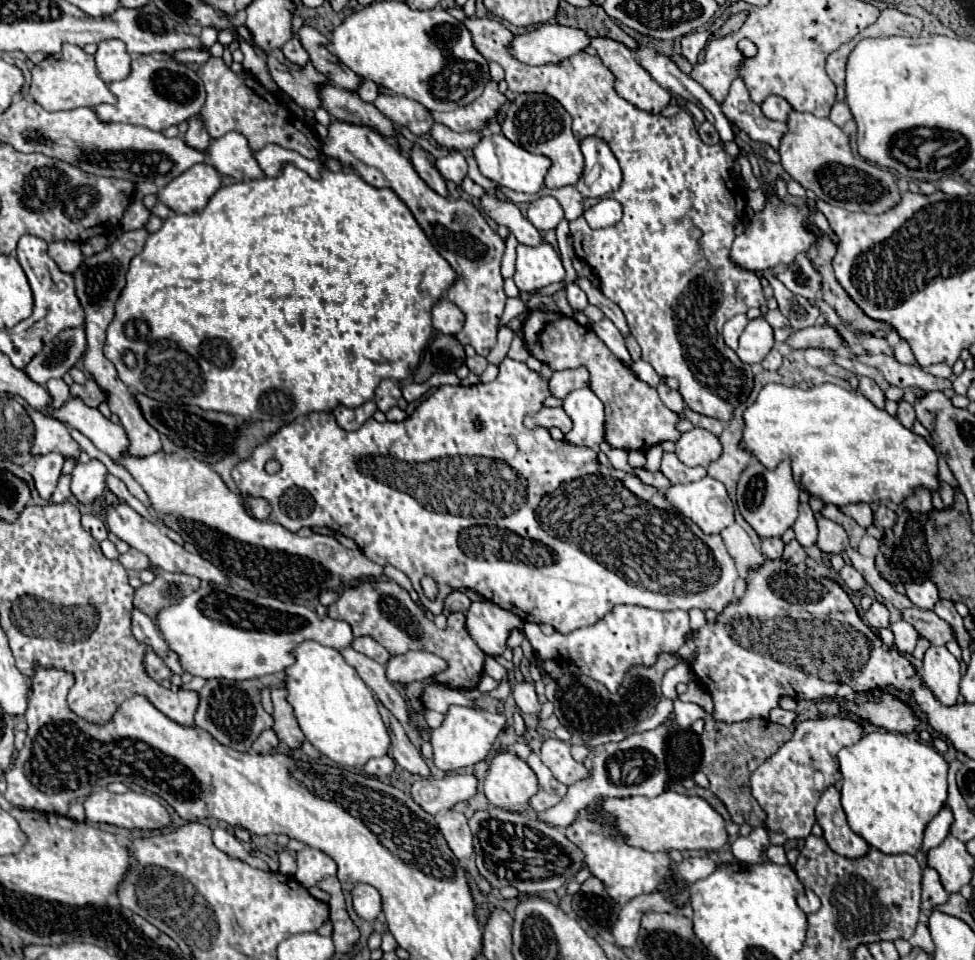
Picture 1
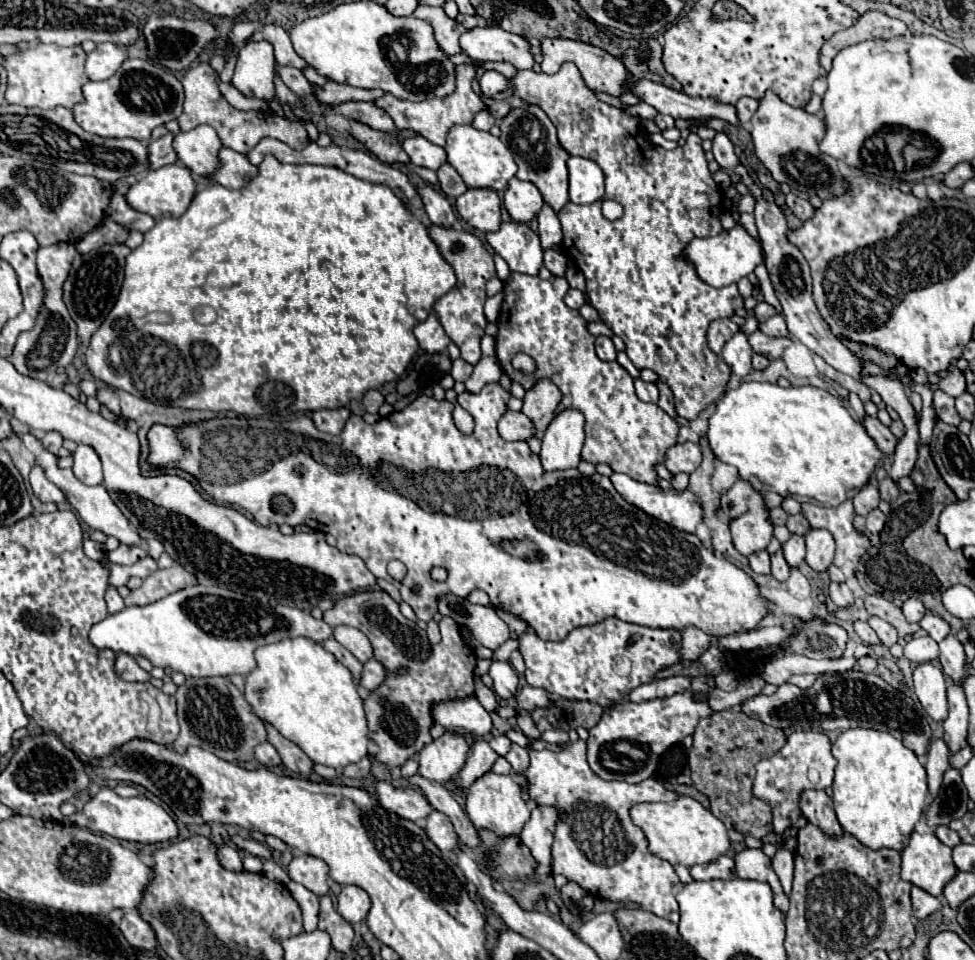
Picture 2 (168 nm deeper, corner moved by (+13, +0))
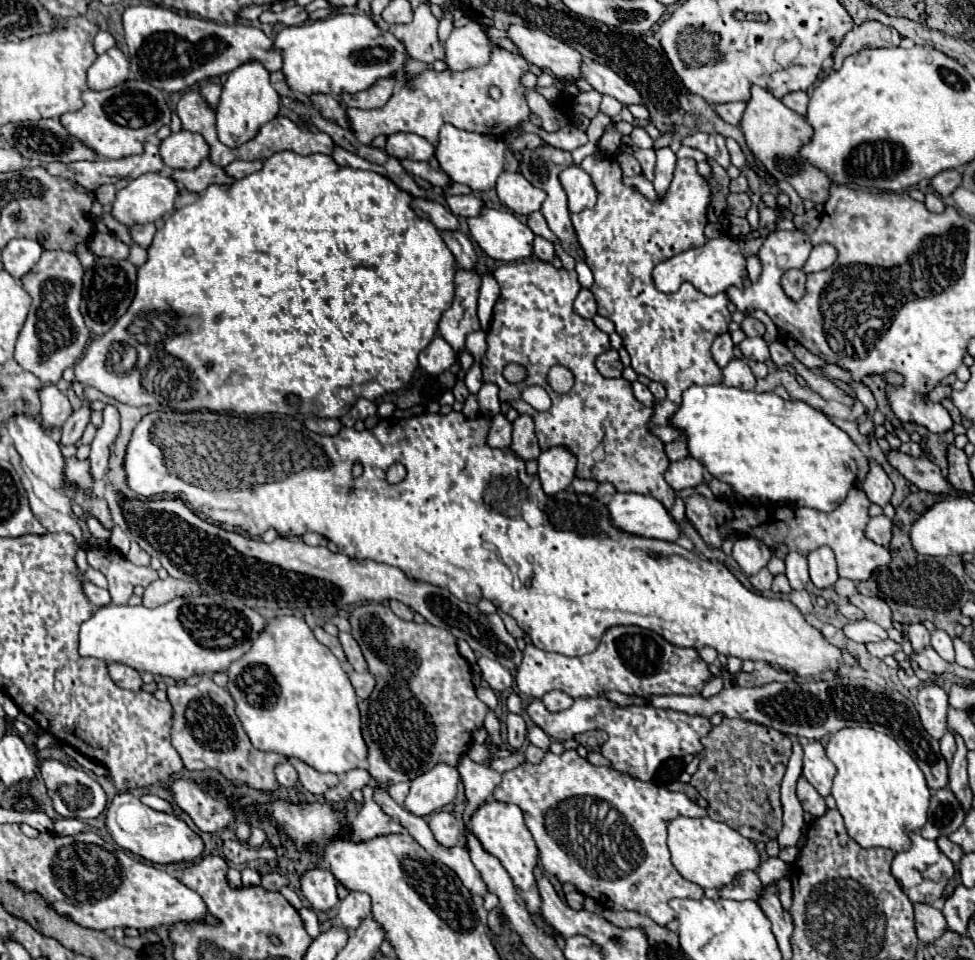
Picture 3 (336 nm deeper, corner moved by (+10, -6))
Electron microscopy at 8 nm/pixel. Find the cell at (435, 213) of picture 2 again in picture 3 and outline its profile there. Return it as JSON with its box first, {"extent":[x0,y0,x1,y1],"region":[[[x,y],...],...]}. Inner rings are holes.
{"extent":[442,230,476,268],"region":[[[442,230],[442,240],[450,248],[450,252],[456,256],[460,268],[476,268],[476,254],[472,248],[470,238],[460,230]]]}

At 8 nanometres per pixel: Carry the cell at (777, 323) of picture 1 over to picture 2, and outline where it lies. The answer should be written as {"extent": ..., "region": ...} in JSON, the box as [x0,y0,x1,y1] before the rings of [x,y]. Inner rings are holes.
{"extent":[759,314,789,338],"region":[[[775,314],[767,322],[763,322],[759,326],[759,330],[763,334],[767,334],[769,338],[789,338],[789,330],[787,330],[787,324],[785,324],[785,318],[779,316],[779,314]]]}

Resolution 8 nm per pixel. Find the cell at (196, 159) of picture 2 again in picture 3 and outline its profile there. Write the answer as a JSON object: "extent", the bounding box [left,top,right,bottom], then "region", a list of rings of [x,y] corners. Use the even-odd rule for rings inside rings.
{"extent":[160,130,210,170],"region":[[[182,130],[160,144],[160,156],[174,170],[194,170],[210,156],[210,144],[200,134]]]}

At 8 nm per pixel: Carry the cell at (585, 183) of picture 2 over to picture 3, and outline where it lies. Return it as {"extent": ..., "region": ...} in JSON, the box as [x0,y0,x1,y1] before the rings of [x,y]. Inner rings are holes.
{"extent":[560,164,598,212],"region":[[[572,164],[560,174],[560,182],[568,194],[568,210],[570,212],[582,212],[586,208],[594,208],[598,194],[592,184],[592,178],[588,172],[584,172],[580,166]]]}

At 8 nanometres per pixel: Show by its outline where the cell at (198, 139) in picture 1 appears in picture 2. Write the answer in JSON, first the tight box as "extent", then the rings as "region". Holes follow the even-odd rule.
{"extent":[147,134,177,170],"region":[[[165,134],[157,140],[149,140],[147,150],[149,150],[149,168],[151,170],[157,170],[161,166],[177,162],[177,156],[171,148],[171,142],[173,142],[173,134]]]}

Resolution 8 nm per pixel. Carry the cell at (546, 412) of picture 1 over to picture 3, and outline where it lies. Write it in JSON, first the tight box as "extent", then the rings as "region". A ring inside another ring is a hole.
{"extent":[488,414,512,448],"region":[[[504,414],[492,418],[492,428],[488,432],[488,444],[492,448],[508,448],[512,444],[512,422]]]}

